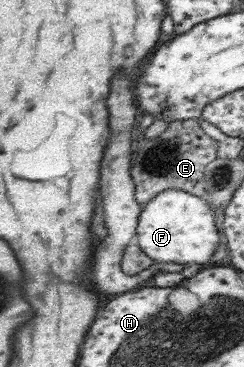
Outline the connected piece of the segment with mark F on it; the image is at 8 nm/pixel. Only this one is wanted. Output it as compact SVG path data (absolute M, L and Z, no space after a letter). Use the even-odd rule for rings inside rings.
M182 189L163 193L145 206L137 235L139 246L153 261L192 264L192 271L214 265L211 258L223 242L217 228L217 215L207 198Z

